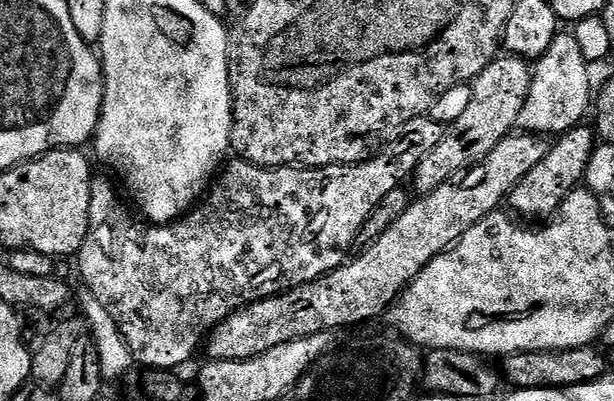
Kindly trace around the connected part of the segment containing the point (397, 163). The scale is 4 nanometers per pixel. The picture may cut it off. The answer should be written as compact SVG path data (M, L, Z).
M431 116L419 117L418 119L414 119L410 123L406 123L404 125L402 133L403 136L406 135L408 137L402 138L401 141L394 142L393 145L390 146L389 149L381 155L381 157L376 157L373 159L373 161L364 161L364 159L358 159L352 165L324 165L320 169L309 169L307 167L262 169L259 165L251 165L249 161L243 159L229 160L227 164L223 166L222 172L219 174L218 180L215 182L215 184L211 186L210 192L207 194L206 200L203 203L197 204L195 208L191 210L191 212L181 217L180 220L172 222L171 225L154 225L144 219L139 219L140 221L135 221L135 219L132 218L133 210L131 208L129 208L130 210L128 210L127 207L124 206L122 202L120 202L120 197L118 194L116 194L115 187L112 186L106 178L97 176L95 180L93 180L92 182L92 194L90 195L90 215L88 216L88 234L86 235L86 239L84 240L84 246L80 248L78 254L78 260L80 260L80 269L78 265L78 273L81 273L81 275L84 276L83 284L87 287L87 289L92 291L94 295L105 305L110 315L117 322L120 328L120 335L124 340L128 342L128 348L131 349L133 354L135 354L135 356L138 358L139 364L141 361L142 364L148 365L144 367L147 367L149 370L179 370L179 365L186 364L187 361L190 360L191 357L199 351L199 349L201 352L202 346L205 344L208 334L211 333L212 330L220 324L220 322L225 321L228 318L228 316L231 315L231 313L235 313L237 310L243 309L245 306L251 305L256 301L261 301L264 298L274 297L279 293L285 293L285 291L287 291L288 289L293 289L296 286L305 285L306 282L312 282L314 279L318 279L319 277L325 277L327 273L329 273L330 271L334 271L335 269L337 269L337 267L339 267L339 265L344 264L346 258L349 256L348 248L350 248L351 245L354 243L357 244L358 238L360 236L360 228L364 226L364 224L366 223L366 219L370 219L370 211L374 211L374 207L378 207L378 203L382 203L382 199L386 196L386 194L388 194L390 191L394 191L395 189L401 188L401 185L402 183L404 183L404 180L406 180L407 177L409 180L409 178L411 178L413 174L415 174L416 168L418 167L418 163L420 162L420 160L424 158L426 155L430 155L430 151L434 151L434 147L438 147L438 143L442 143L442 139L444 138L445 132L445 126L441 124L441 122L439 121L432 120Z

